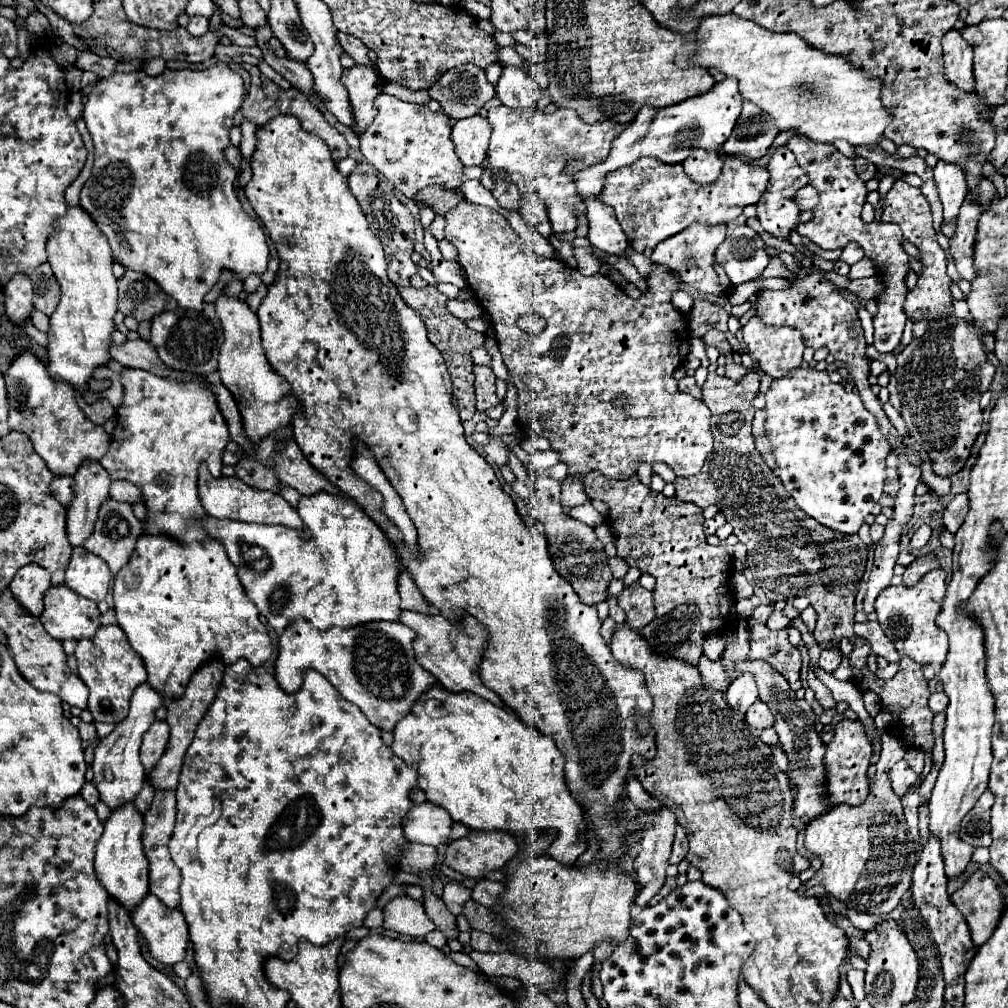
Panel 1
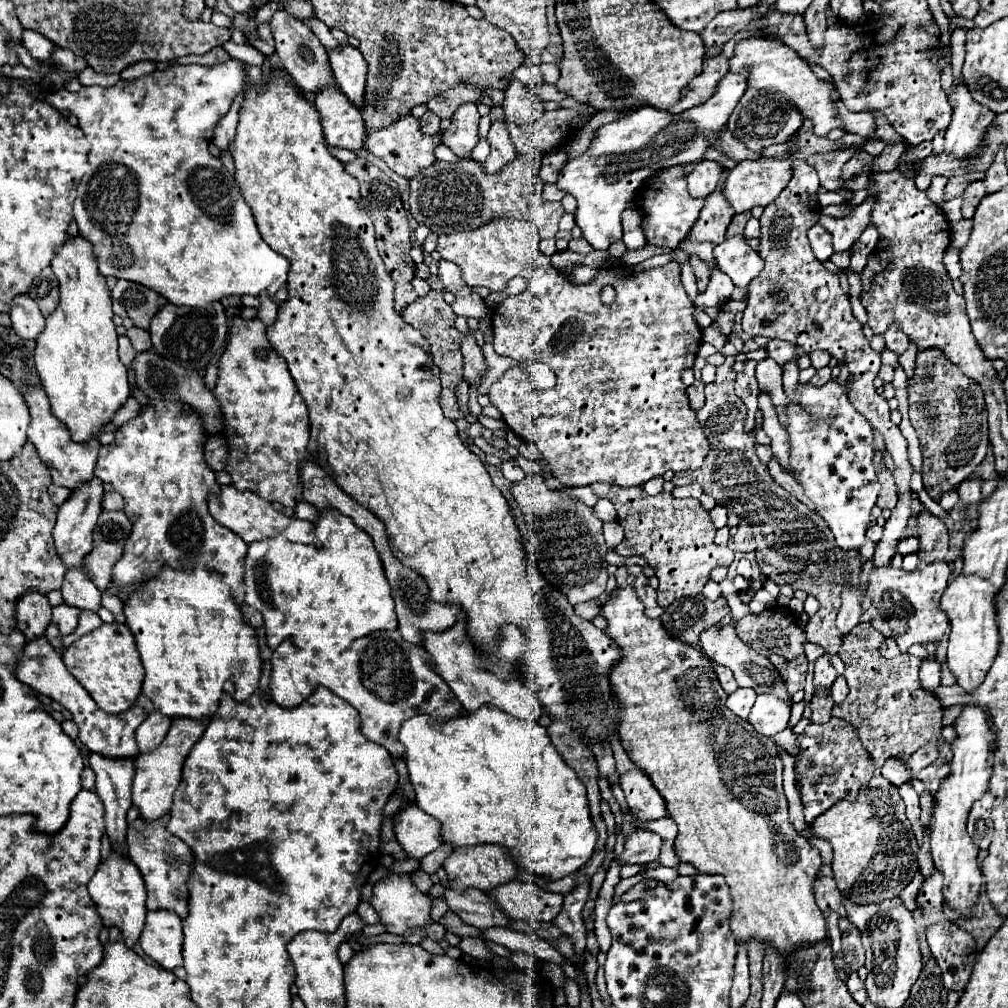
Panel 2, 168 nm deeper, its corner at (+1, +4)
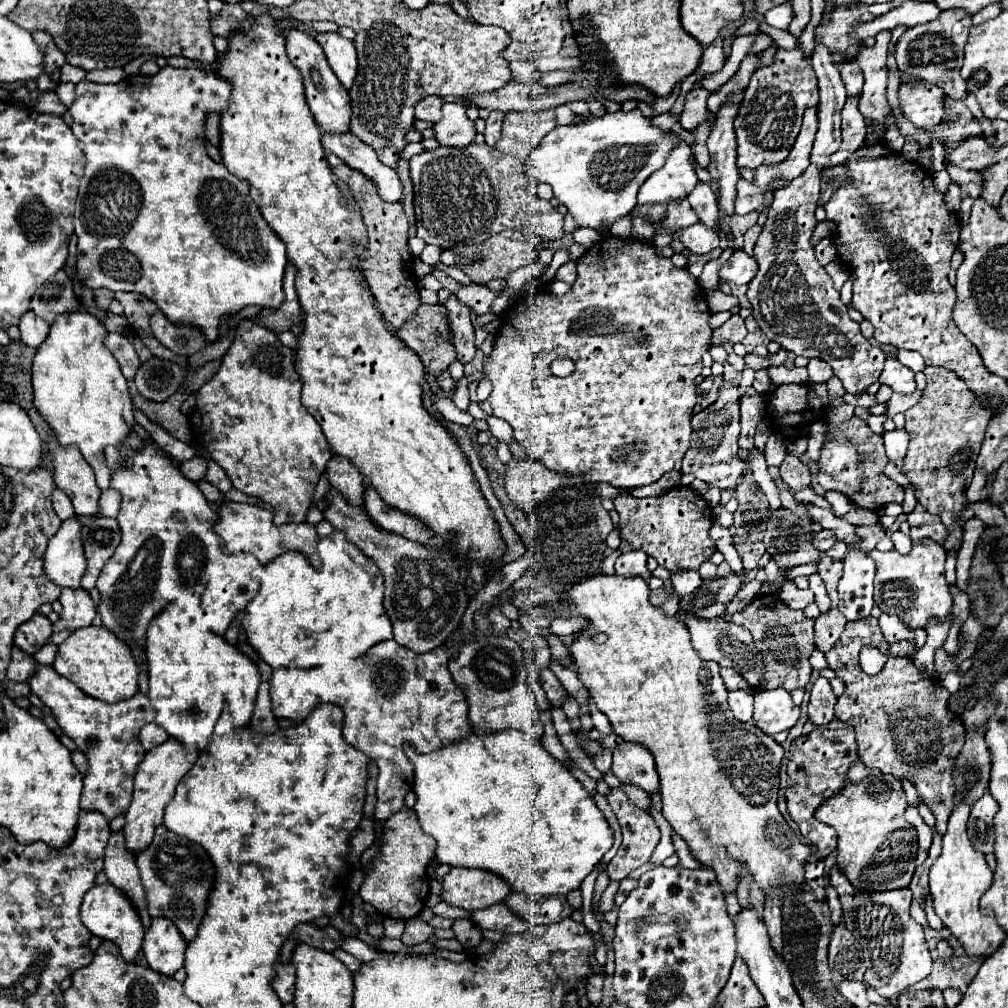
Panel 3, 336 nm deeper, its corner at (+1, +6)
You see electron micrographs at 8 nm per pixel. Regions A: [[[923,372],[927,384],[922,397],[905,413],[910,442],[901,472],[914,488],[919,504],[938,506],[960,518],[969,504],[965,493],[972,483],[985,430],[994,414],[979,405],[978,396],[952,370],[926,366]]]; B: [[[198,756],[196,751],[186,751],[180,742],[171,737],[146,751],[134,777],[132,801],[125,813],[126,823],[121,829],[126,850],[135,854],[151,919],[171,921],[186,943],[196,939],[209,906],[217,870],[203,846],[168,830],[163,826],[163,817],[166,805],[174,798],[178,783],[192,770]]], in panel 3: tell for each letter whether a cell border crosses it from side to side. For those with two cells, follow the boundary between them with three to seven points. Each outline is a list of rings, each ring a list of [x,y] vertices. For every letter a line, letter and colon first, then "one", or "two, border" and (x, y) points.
A: one
B: two, border (162, 825), (159, 825), (154, 830), (153, 837), (146, 847), (135, 854)

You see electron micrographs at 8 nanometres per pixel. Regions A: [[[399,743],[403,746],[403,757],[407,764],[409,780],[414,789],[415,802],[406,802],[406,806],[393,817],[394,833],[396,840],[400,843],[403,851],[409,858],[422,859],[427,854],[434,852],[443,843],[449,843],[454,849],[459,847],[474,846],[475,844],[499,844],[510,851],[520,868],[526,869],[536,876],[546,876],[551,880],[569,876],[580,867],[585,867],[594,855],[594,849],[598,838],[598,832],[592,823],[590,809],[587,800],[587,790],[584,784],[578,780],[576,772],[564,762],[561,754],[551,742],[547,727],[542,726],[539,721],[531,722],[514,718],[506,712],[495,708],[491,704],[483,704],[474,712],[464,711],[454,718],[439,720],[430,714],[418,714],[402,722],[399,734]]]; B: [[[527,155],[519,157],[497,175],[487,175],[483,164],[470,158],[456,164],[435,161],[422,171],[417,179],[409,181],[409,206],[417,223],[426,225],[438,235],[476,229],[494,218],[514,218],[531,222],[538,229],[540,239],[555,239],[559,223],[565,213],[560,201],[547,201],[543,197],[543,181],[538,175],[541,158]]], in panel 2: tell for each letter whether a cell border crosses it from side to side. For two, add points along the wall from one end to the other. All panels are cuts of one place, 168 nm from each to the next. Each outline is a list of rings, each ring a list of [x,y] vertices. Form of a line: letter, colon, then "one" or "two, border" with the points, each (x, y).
A: two, border (414, 803), (439, 823), (443, 842)
B: one

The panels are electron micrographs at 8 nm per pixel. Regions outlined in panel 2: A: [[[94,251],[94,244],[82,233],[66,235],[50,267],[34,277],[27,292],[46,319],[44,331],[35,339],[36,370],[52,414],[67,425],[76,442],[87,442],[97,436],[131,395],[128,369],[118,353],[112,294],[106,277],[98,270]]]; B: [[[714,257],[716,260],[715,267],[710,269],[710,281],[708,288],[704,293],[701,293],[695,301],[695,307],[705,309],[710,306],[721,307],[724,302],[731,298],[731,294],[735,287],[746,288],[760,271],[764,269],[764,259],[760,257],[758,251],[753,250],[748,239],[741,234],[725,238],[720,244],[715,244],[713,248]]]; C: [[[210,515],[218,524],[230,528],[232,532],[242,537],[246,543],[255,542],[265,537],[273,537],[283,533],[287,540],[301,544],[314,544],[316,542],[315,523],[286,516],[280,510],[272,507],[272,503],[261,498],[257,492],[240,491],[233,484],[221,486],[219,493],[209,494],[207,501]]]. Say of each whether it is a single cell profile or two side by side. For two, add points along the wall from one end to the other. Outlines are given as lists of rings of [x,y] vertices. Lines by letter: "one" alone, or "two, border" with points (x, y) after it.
A: two, border (48, 267), (57, 279), (58, 302), (45, 317)
B: two, border (715, 267), (721, 269), (735, 286)
C: one

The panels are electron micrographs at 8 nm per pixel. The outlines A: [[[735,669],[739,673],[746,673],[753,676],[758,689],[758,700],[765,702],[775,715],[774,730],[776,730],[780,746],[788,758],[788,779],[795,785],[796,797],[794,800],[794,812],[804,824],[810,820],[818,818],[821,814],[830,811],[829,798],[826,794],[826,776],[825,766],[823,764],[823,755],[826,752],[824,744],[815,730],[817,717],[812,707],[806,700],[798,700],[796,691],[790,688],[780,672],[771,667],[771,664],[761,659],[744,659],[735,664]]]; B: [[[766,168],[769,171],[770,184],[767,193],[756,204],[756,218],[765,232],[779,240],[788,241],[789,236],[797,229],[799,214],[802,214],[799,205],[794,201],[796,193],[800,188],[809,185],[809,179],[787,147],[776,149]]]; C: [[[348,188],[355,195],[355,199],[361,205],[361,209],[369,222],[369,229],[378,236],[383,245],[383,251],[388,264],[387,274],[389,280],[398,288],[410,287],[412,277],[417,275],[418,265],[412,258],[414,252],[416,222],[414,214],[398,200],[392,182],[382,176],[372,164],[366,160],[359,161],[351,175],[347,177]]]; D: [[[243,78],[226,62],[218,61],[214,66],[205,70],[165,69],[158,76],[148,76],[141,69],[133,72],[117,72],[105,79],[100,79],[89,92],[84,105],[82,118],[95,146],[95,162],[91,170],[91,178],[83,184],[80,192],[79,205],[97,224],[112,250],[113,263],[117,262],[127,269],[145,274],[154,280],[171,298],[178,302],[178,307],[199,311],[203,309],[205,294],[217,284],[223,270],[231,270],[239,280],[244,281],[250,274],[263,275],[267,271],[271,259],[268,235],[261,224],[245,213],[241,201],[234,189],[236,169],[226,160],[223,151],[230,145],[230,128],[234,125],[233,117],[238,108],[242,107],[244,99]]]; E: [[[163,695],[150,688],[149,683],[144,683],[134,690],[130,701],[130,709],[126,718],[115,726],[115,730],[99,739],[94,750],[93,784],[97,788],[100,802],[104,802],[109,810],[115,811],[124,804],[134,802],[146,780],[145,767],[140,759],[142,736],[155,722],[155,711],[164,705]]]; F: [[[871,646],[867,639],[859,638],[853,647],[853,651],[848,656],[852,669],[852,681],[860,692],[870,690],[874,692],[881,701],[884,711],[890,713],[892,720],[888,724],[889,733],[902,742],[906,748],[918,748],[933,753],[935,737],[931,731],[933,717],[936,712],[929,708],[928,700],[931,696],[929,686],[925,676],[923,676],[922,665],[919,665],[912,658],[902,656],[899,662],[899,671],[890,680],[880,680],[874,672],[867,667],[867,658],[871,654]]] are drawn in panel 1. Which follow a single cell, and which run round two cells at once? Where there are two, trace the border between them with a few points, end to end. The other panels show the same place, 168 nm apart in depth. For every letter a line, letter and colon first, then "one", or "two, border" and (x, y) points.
A: one
B: one
C: one
D: one
E: one
F: one

